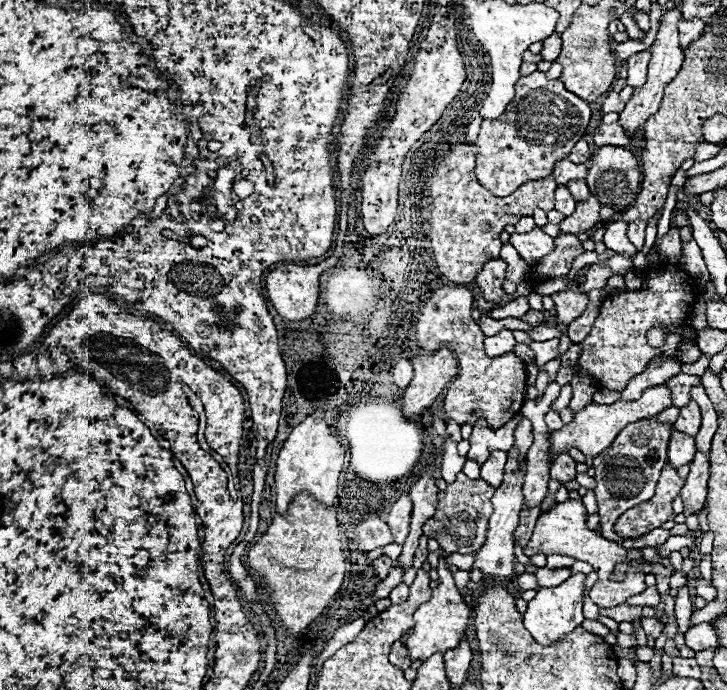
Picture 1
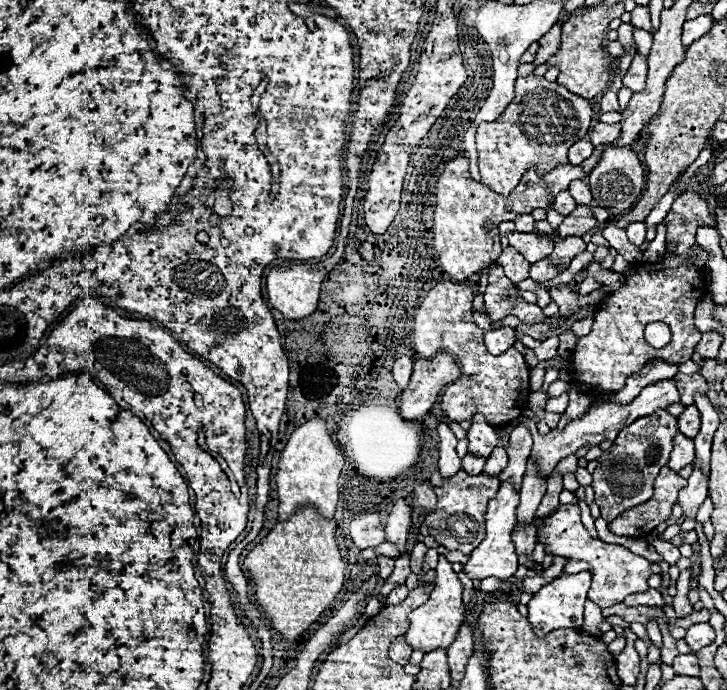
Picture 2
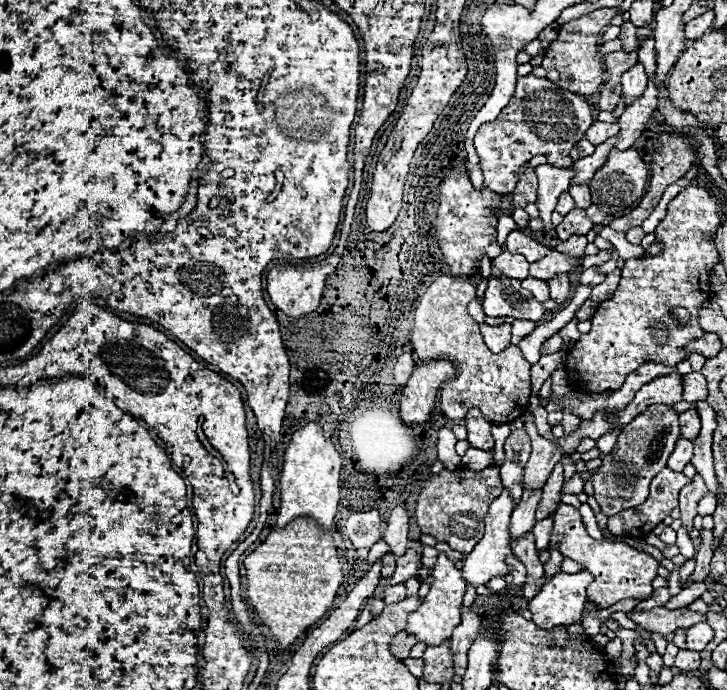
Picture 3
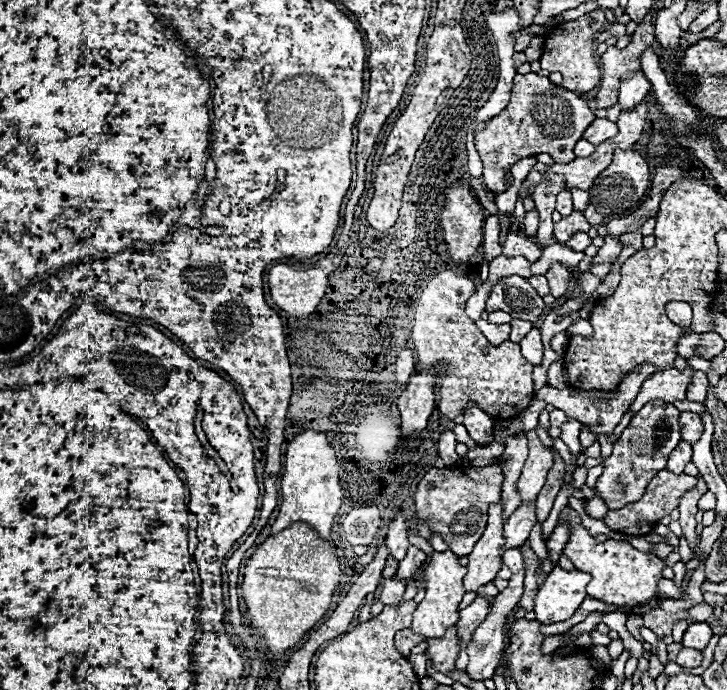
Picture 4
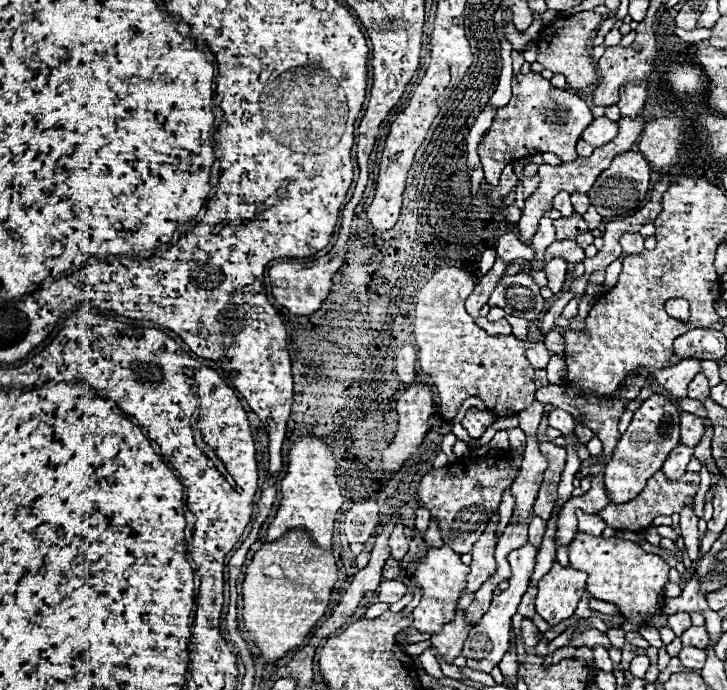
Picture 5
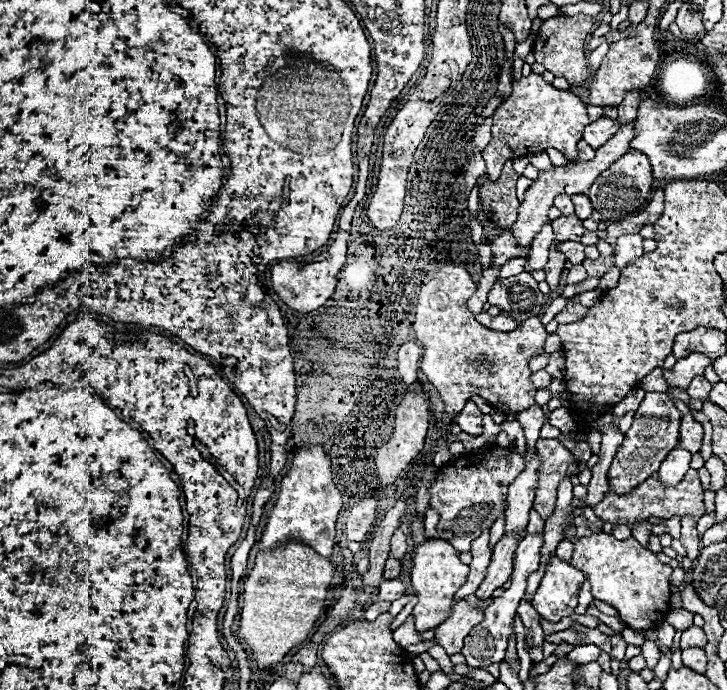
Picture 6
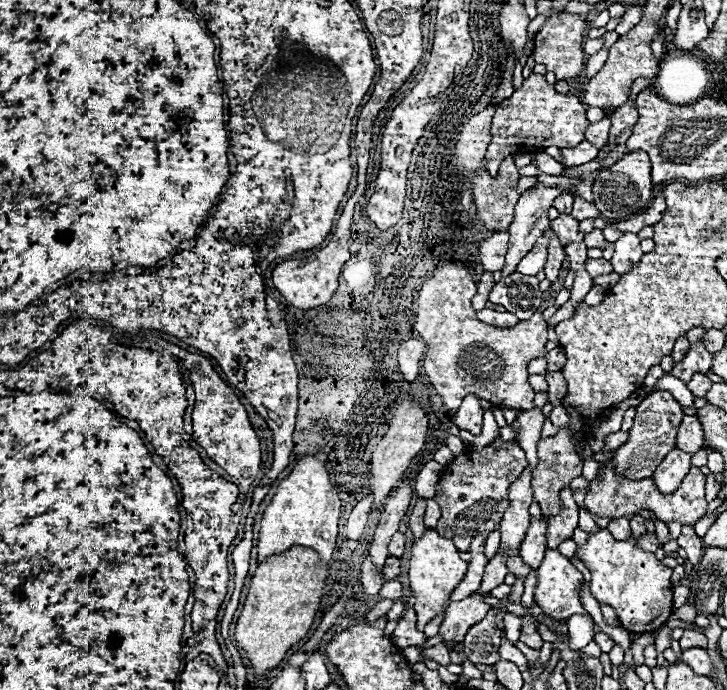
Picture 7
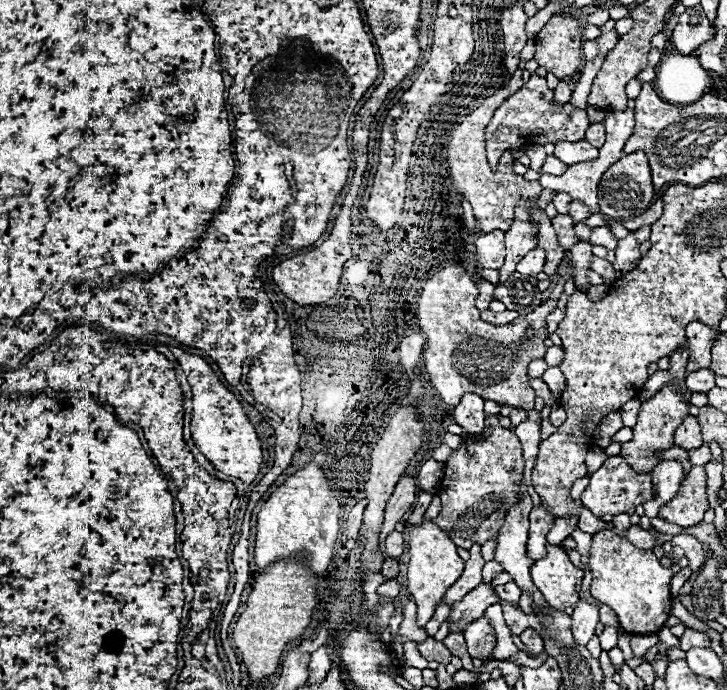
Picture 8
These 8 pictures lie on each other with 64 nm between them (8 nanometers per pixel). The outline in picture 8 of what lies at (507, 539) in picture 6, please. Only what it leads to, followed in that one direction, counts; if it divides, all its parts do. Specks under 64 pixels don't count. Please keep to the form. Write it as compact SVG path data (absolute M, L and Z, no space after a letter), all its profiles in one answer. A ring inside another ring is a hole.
M494 560L486 562L486 564L484 564L484 570L482 570L484 582L490 582L490 584L492 584L492 580L494 580L500 572L504 572L504 568L502 568L498 562L494 562Z

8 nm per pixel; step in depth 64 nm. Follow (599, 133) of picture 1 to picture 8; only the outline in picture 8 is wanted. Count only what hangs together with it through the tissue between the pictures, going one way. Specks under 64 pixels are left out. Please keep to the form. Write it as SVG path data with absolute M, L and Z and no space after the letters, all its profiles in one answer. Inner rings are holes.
M598 122L598 124L590 124L590 128L586 130L586 140L588 140L592 146L602 148L604 134L606 134L606 128L602 126L602 122Z

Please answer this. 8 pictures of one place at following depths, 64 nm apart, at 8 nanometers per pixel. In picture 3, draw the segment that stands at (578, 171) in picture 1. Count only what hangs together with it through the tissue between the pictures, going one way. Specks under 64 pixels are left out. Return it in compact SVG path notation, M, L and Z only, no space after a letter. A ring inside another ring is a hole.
M542 164L536 168L536 176L538 176L538 210L540 210L540 218L544 220L544 230L552 230L550 224L550 214L554 212L556 200L562 192L566 192L570 188L570 178L574 178L572 170L562 170L562 168L554 168L548 164Z

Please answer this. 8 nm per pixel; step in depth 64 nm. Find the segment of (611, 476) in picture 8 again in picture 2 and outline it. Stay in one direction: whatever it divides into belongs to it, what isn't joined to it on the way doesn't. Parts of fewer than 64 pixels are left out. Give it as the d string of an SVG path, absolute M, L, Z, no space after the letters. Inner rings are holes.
M664 466L654 482L654 496L622 512L616 520L608 524L610 532L616 536L630 536L630 538L644 538L644 534L652 532L660 522L672 518L672 506L678 500L678 490L686 486L686 480L678 476L678 472Z

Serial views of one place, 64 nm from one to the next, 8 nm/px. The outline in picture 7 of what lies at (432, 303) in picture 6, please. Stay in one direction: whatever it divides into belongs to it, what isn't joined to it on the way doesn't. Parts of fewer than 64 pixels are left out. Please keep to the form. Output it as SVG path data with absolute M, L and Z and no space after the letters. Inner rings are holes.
M460 264L442 266L420 290L416 332L426 344L426 374L448 410L454 414L466 394L492 402L496 408L530 410L534 408L534 390L528 384L528 362L546 354L546 322L542 312L520 320L514 328L492 328L476 320L470 298L476 294L472 274ZM460 286L460 294L456 292Z

